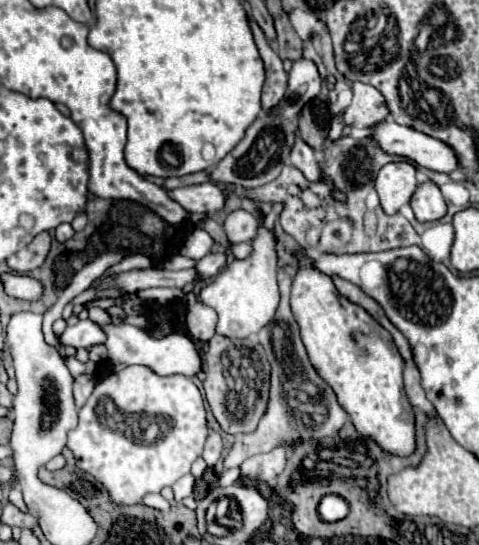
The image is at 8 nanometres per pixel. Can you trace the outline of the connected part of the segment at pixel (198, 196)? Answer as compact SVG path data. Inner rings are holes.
M213 182L177 188L177 190L171 190L169 196L177 200L187 212L199 212L207 216L215 216L227 202L225 190L221 190Z

